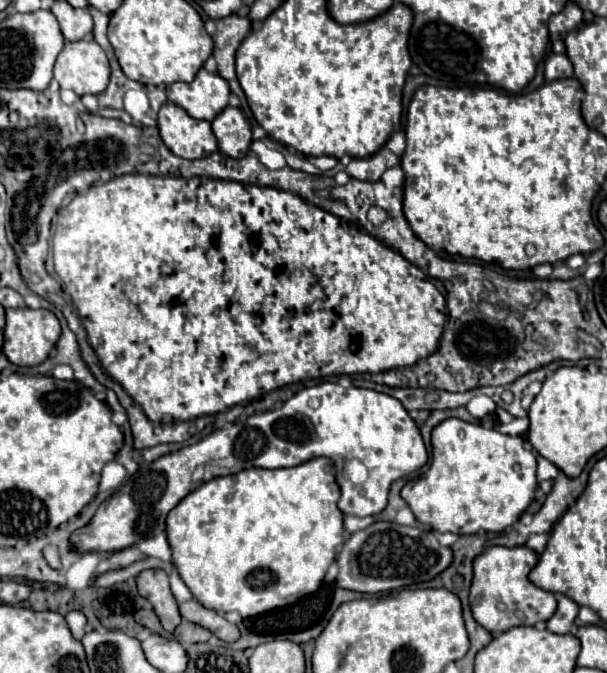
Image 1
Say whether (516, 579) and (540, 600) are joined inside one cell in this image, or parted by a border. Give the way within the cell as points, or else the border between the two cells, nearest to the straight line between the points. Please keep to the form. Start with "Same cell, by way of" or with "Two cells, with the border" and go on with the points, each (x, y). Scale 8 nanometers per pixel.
Same cell, by way of (525, 592)

